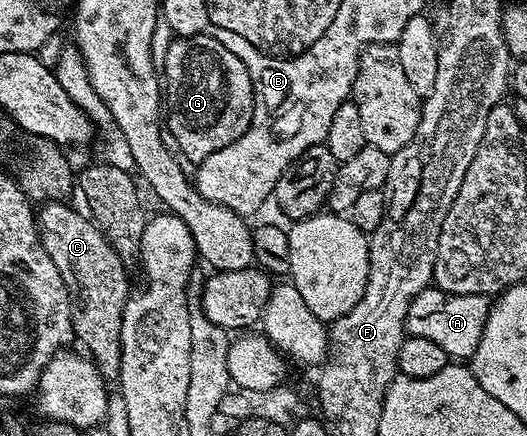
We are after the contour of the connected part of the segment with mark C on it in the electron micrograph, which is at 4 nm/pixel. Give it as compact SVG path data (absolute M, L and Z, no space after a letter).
M65 201L44 202L37 207L38 235L44 244L44 252L52 256L56 268L60 268L60 276L64 276L64 284L70 293L70 315L74 325L75 339L79 343L82 341L83 348L81 349L92 359L103 379L114 380L120 372L120 324L124 316L126 300L132 293L130 278L126 275L128 266L120 260L120 256L112 248L109 240L81 209L80 211L73 210L72 207L66 205L70 204Z

